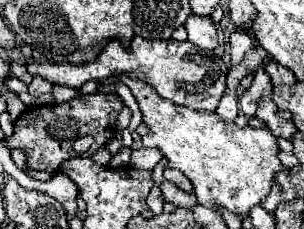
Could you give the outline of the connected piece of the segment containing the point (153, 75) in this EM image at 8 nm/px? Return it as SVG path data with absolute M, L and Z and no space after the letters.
M136 36L132 40L130 52L118 44L118 40L110 40L106 50L90 64L70 64L70 62L38 62L32 60L28 64L28 72L32 76L42 76L50 80L52 84L60 86L70 86L70 88L80 88L88 80L106 80L112 78L114 74L128 74L136 80L148 82L162 98L172 100L174 104L192 108L192 110L204 110L204 112L214 112L218 108L220 98L224 96L226 90L226 74L228 74L228 64L224 62L220 52L210 52L204 48L198 48L194 44L180 42L180 40L144 40Z

